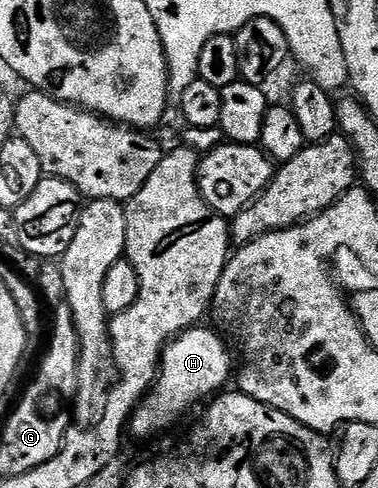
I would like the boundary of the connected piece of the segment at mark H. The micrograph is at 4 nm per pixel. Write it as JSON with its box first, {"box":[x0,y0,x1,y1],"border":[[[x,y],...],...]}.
{"box":[131,325,235,439],"border":[[[205,325],[190,327],[177,336],[161,354],[156,383],[149,388],[141,406],[133,412],[131,435],[137,439],[149,439],[175,426],[200,399],[208,400],[216,396],[228,379],[230,382],[235,367],[234,360],[233,363],[229,360],[224,342],[226,340],[216,330],[208,331]]]}

